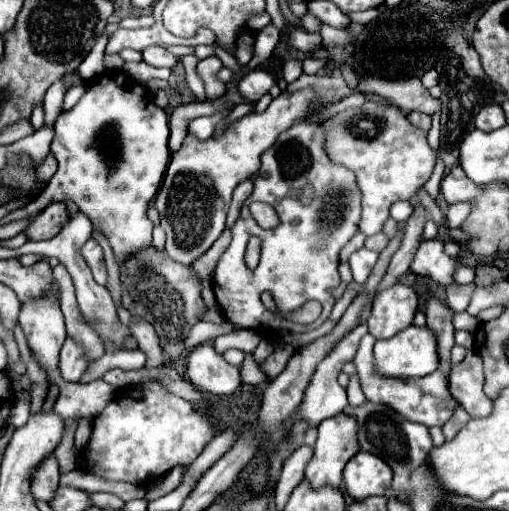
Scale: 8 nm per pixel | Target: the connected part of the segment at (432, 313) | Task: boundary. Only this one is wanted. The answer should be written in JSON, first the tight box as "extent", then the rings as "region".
{"extent":[425,295,455,375],"region":[[[425,295],[427,299],[427,309],[425,309],[425,315],[427,315],[427,325],[435,331],[437,335],[437,345],[439,345],[439,355],[441,355],[441,367],[439,371],[449,375],[449,353],[451,353],[451,347],[455,345],[453,341],[453,309],[443,305],[437,297],[431,297],[431,295]]]}

